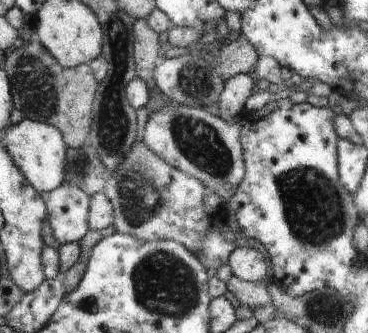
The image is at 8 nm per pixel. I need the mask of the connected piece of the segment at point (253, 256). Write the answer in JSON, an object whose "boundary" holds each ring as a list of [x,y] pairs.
{"boundary":[[[235,247],[228,263],[232,274],[243,281],[263,282],[267,274],[263,255],[252,247]]]}

